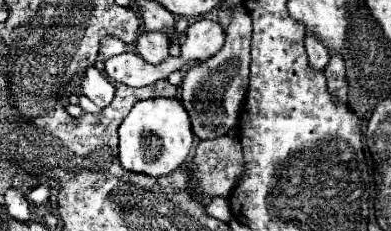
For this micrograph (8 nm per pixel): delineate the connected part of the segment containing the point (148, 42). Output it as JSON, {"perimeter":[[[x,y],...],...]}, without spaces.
{"perimeter":[[[143,31],[137,39],[137,51],[147,63],[161,63],[169,57],[169,37],[161,31]]]}

